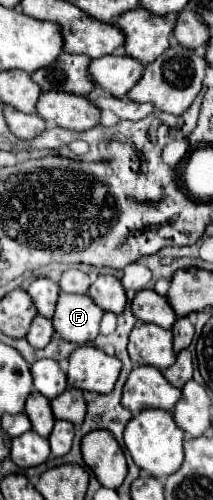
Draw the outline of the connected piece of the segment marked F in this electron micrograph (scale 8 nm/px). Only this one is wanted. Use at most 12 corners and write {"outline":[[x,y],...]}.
{"outline":[[61,292],[53,328],[89,344],[103,310],[87,294]]}

